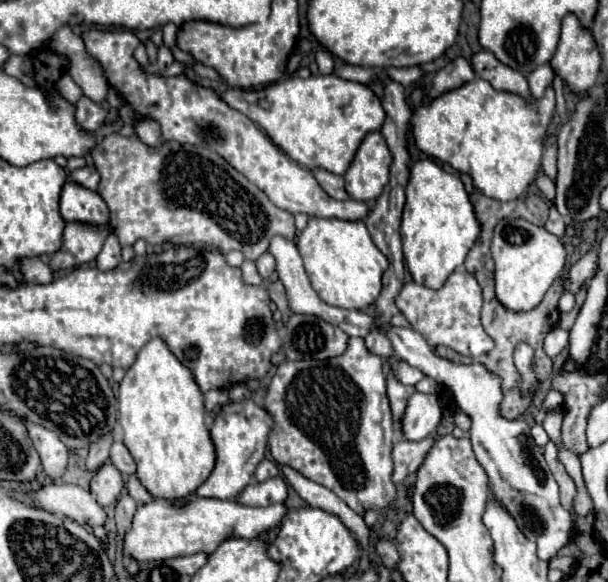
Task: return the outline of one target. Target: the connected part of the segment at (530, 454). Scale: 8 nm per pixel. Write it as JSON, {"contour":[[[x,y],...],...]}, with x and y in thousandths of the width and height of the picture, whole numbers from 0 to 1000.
{"contour":[[[641,562],[638,579],[648,607],[658,617],[684,634],[694,634],[701,648],[717,651],[724,662],[743,672],[747,689],[776,723],[770,751],[786,796],[803,816],[809,854],[845,888],[859,916],[885,936],[885,957],[895,964],[908,960],[931,933],[941,930],[941,892],[938,881],[921,868],[918,830],[895,792],[891,768],[885,768],[872,747],[872,730],[862,720],[839,723],[822,713],[826,655],[819,655],[819,648],[813,648],[813,641],[806,641],[806,634],[796,627],[760,627],[717,610],[697,579],[678,565]]]}

